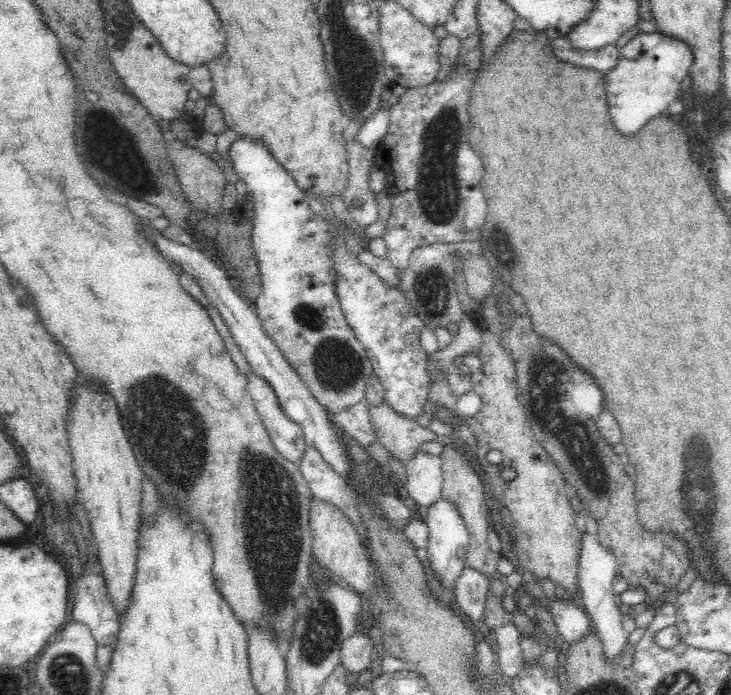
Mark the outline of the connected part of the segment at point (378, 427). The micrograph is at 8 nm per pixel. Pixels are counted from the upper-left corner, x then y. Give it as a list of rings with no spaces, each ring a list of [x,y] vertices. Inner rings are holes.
[[[386,401],[382,404],[366,404],[377,442],[403,464],[420,450],[423,443],[431,442],[436,436],[417,420],[411,420],[393,410]]]

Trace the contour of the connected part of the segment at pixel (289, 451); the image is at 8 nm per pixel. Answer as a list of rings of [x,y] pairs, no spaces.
[[[250,372],[247,377],[247,390],[254,400],[256,410],[276,451],[286,459],[299,464],[307,447],[302,428],[285,416],[267,380]]]

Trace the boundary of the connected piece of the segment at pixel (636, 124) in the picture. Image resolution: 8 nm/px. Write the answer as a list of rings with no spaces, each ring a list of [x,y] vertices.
[[[660,32],[638,33],[625,46],[619,48],[618,64],[606,74],[606,92],[614,126],[622,134],[634,134],[648,120],[654,118],[678,96],[682,80],[688,76],[694,55],[686,41]]]

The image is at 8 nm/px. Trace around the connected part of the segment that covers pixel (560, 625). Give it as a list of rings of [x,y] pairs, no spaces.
[[[555,597],[547,608],[552,613],[557,632],[569,644],[576,644],[590,632],[591,620],[578,600]]]

